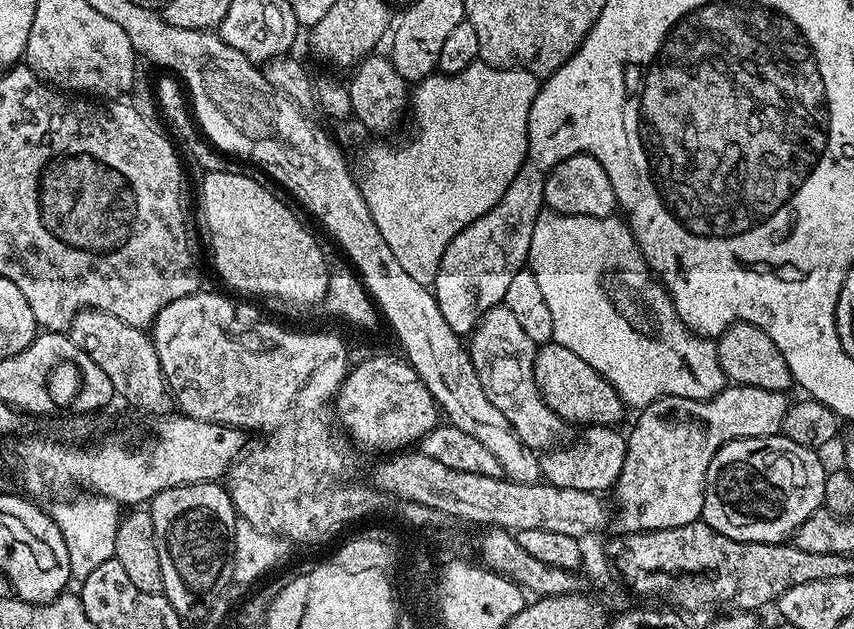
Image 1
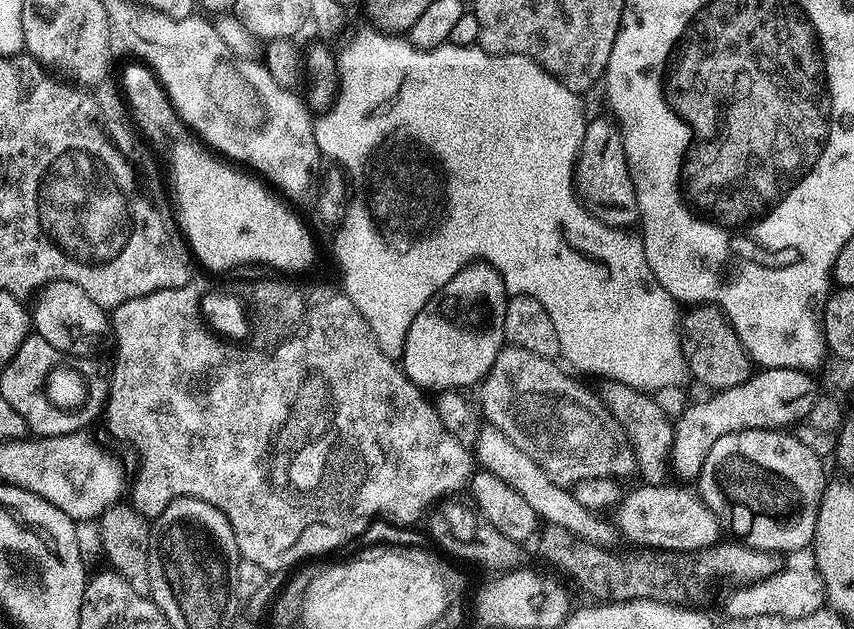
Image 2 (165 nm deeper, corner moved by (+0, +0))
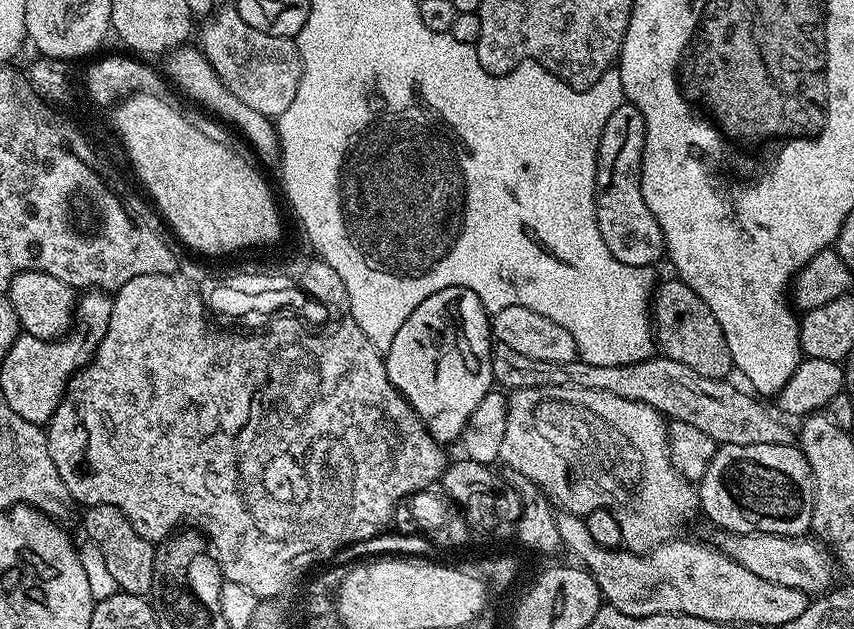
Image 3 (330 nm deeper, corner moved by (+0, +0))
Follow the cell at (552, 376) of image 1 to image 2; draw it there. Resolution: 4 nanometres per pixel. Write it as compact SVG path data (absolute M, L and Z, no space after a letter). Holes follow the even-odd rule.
M605 379L598 388L600 401L610 410L610 414L620 423L620 430L628 437L628 443L636 458L638 476L644 484L663 484L669 473L670 451L672 449L673 421L668 420L664 408L655 395L634 390L626 382ZM665 474L665 476L664 476Z

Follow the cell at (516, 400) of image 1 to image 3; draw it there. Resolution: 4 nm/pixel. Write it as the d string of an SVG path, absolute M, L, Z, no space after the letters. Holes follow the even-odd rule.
M538 386L537 388L518 388L507 397L508 413L506 414L506 434L502 438L500 447L501 465L505 464L505 469L526 474L526 478L532 480L535 487L541 489L545 497L556 499L555 507L557 509L573 512L575 516L585 517L590 514L590 510L605 508L618 518L618 526L622 530L624 539L623 547L629 552L646 553L653 550L667 540L675 540L681 535L680 532L687 526L688 520L698 516L700 508L700 497L693 481L682 478L678 470L672 465L670 450L668 449L668 424L665 417L656 412L648 405L640 401L631 401L628 398L615 397L614 394L606 394L602 390L586 390L579 394L569 394L570 390L566 386Z

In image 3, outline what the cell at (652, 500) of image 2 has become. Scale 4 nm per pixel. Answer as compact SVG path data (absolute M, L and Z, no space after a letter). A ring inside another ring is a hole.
M723 530L715 534L717 535L716 540L714 539L715 547L725 552L734 562L738 562L738 566L746 566L750 574L766 578L766 582L790 586L794 590L802 590L809 594L823 594L833 587L832 575L837 575L838 569L828 549L807 535L783 536L765 532L742 534Z

